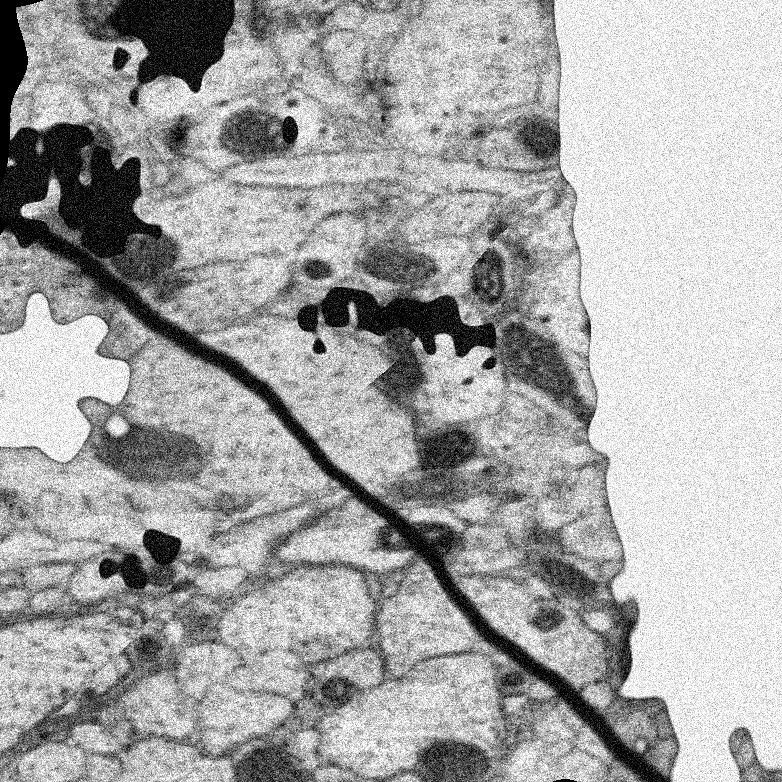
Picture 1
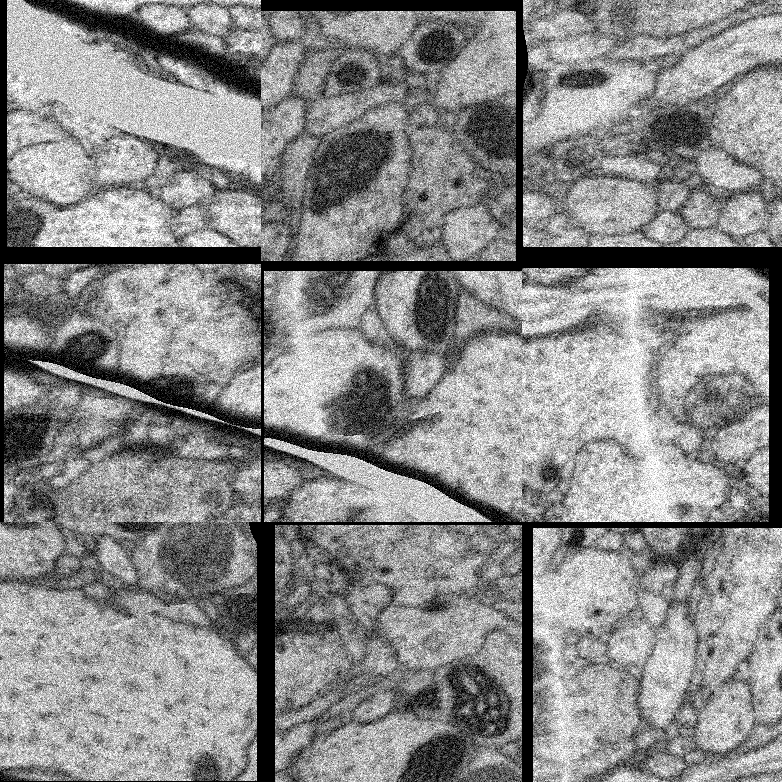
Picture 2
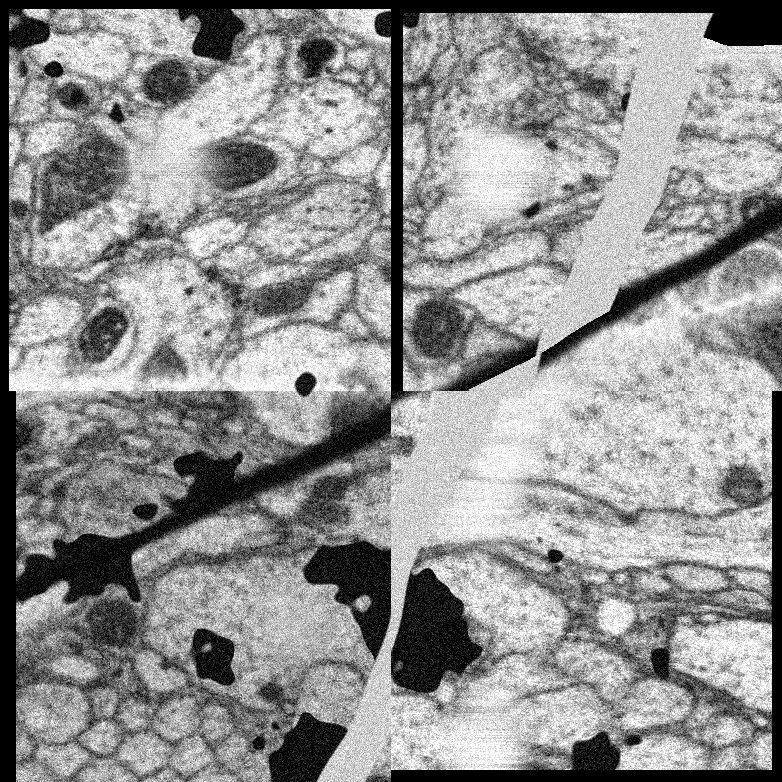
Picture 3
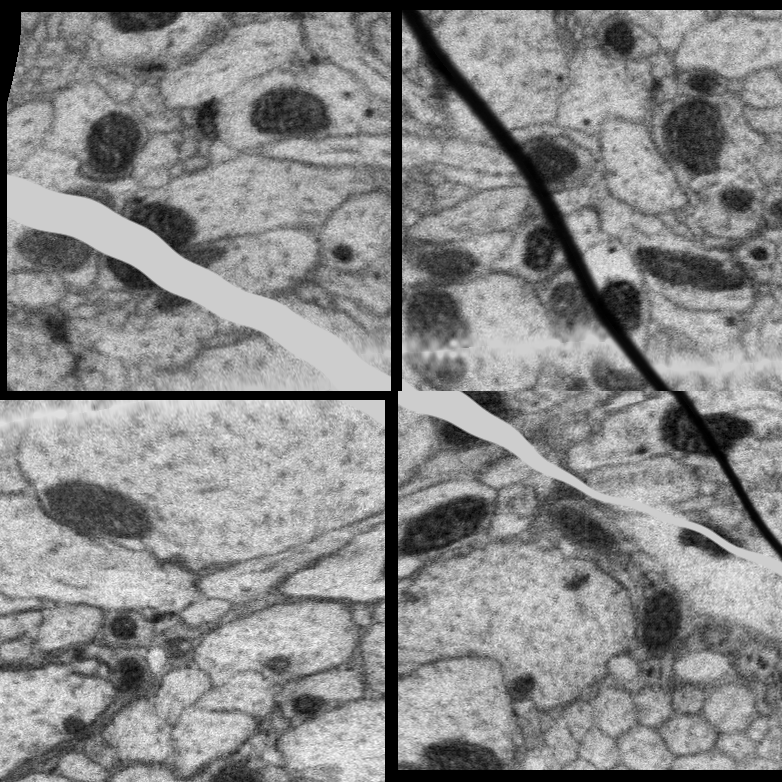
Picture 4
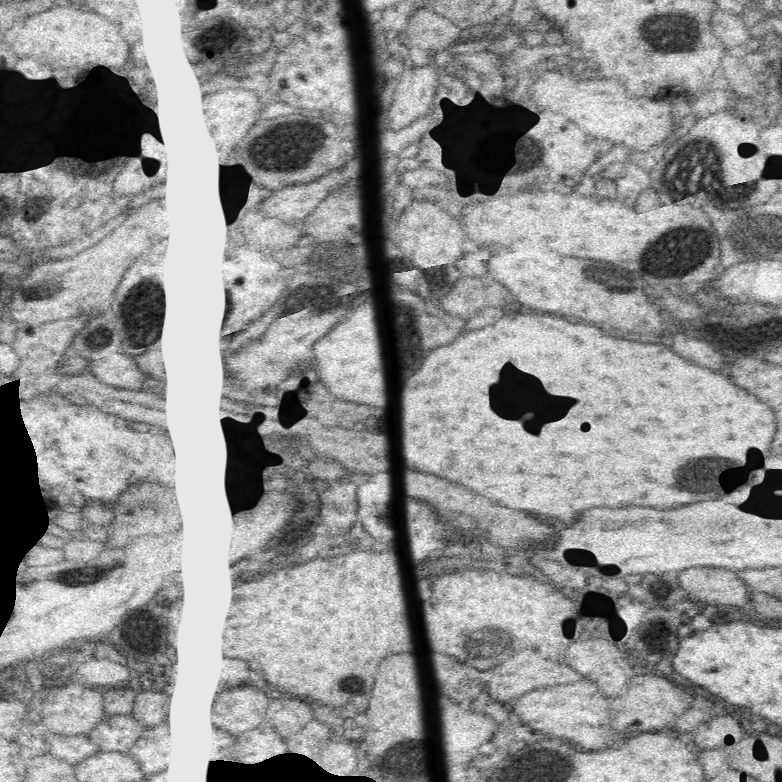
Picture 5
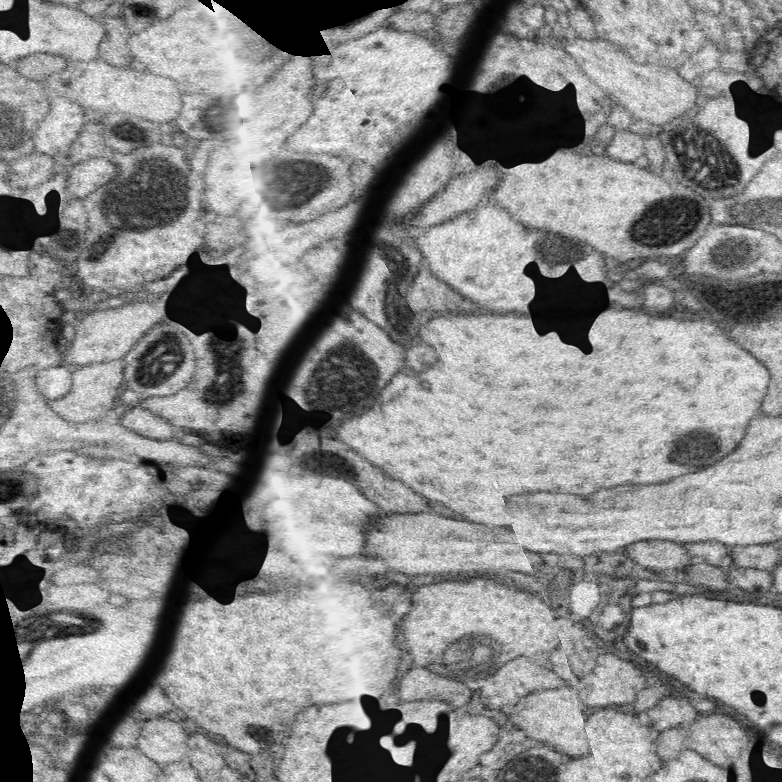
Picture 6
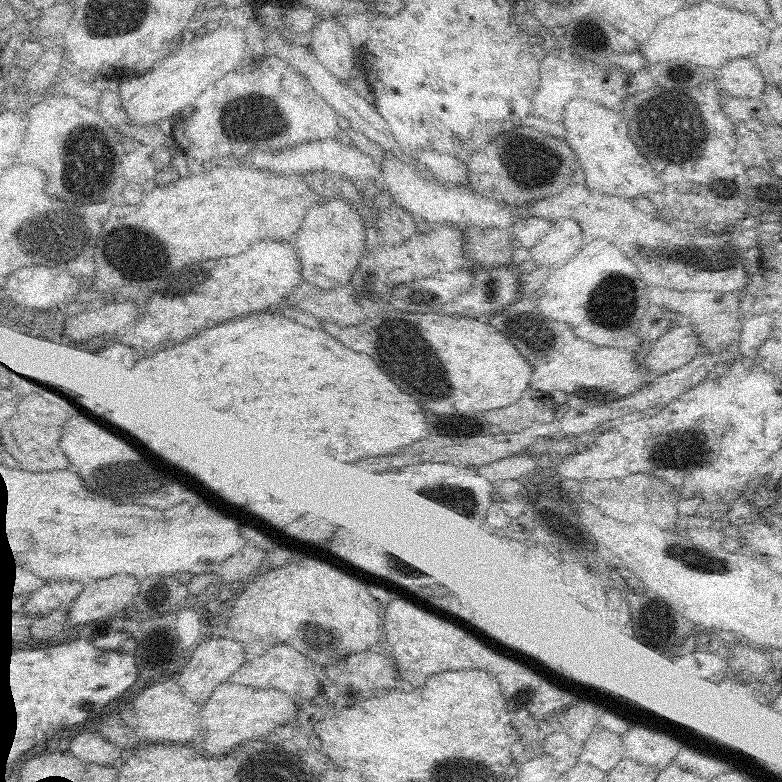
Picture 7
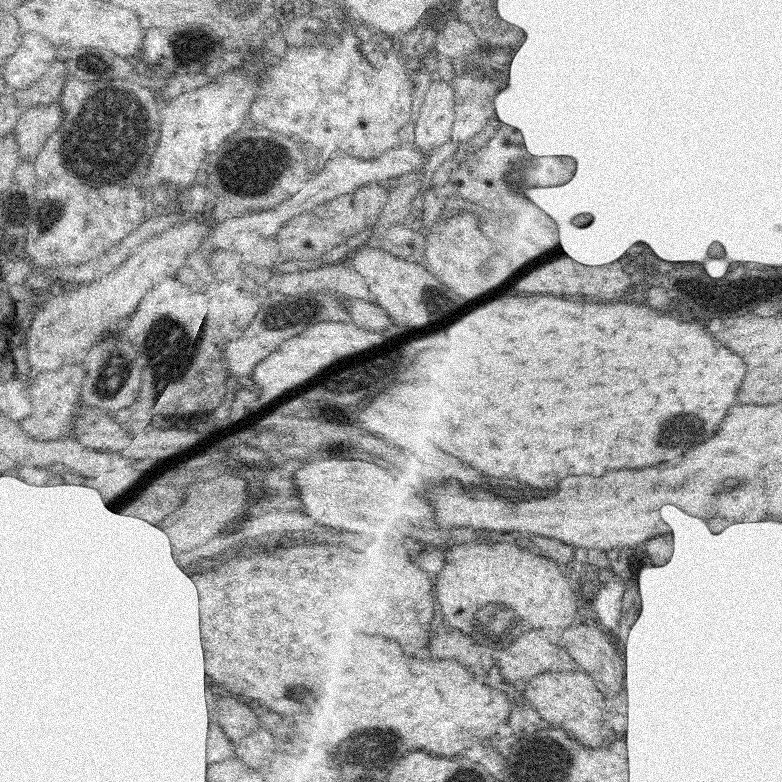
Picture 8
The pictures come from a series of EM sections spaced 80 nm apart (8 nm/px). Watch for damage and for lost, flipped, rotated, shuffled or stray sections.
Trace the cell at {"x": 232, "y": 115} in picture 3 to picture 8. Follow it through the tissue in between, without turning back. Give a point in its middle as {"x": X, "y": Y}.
{"x": 197, "y": 124}

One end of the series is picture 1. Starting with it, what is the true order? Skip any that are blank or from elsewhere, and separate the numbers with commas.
1, 4, 7, 5, 8, 6, 3, 2

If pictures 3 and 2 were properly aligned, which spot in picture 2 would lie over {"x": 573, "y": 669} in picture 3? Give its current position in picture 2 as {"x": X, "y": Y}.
{"x": 64, "y": 121}

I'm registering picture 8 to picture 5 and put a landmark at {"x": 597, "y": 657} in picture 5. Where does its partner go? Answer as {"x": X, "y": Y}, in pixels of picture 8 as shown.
{"x": 589, "y": 643}

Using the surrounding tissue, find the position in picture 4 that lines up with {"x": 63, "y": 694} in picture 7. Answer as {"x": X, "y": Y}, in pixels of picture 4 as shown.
{"x": 46, "y": 716}

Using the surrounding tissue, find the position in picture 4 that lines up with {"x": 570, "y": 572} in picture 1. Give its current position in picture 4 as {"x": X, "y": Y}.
{"x": 601, "y": 526}

